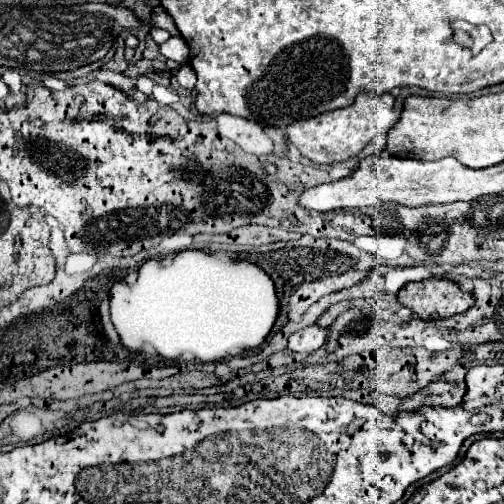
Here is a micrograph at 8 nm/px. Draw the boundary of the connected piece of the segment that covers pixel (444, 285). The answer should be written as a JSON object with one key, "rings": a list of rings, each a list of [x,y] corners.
{"rings":[[[424,279],[416,283],[406,283],[398,301],[412,309],[420,319],[444,319],[456,313],[464,313],[474,305],[474,297],[458,289],[458,285],[450,279]]]}

